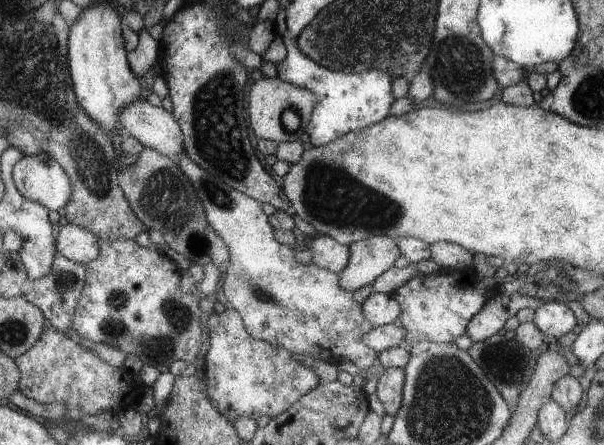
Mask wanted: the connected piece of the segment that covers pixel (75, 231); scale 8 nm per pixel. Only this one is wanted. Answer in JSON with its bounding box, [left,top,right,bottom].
[55,224,99,264]

